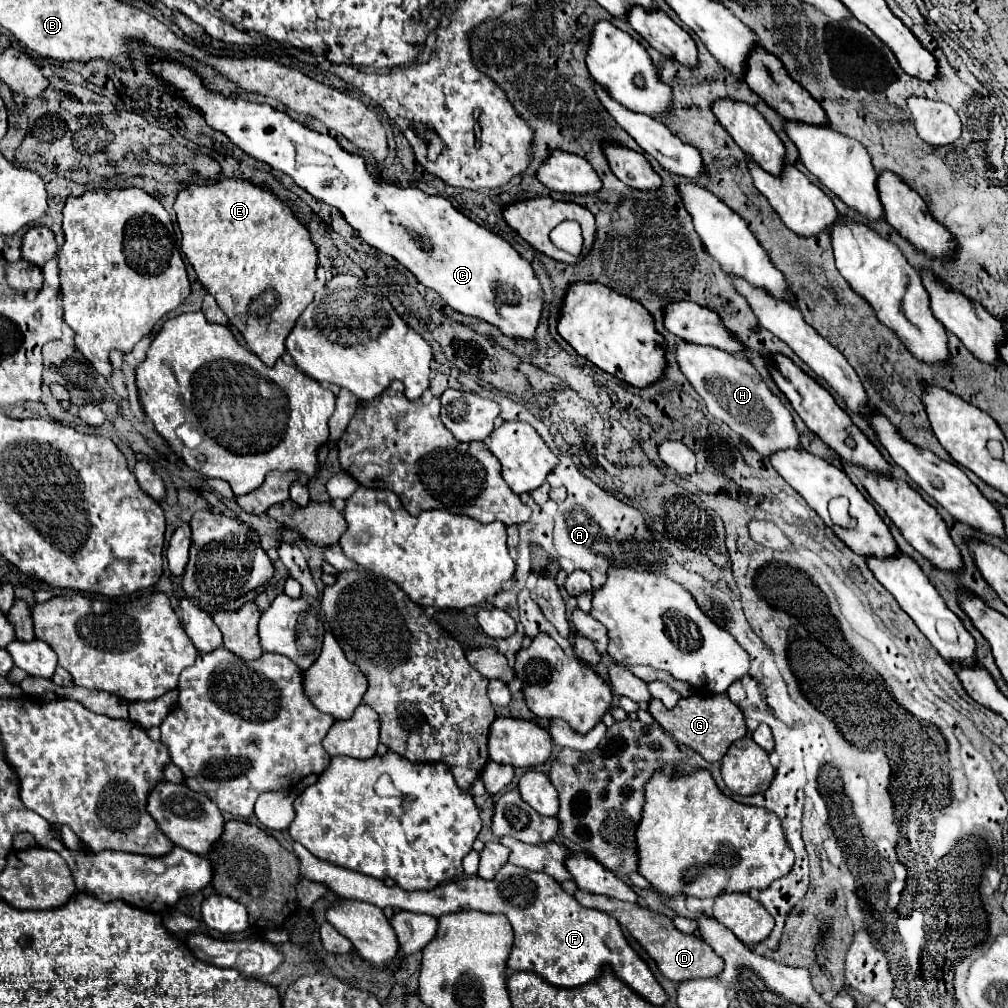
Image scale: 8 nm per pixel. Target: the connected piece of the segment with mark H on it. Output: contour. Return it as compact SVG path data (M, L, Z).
M681 341L677 347L677 361L683 375L705 401L707 411L715 419L727 423L765 461L769 461L771 453L777 453L781 449L801 449L799 431L789 409L777 395L771 393L751 361L729 355L715 347L703 347L685 341Z

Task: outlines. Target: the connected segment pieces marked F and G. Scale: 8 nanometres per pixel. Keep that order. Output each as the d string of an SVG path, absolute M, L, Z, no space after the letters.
M295 843L295 853L301 859L301 877L325 883L335 895L345 899L373 903L381 909L393 907L411 913L427 913L431 917L441 917L459 909L505 913L515 933L513 949L507 959L507 967L513 971L535 971L547 983L571 989L593 981L601 975L603 967L609 965L619 979L623 979L635 993L653 1005L663 1005L667 1001L667 993L657 983L647 963L627 943L619 921L603 911L579 905L577 899L573 895L567 895L563 887L547 873L531 873L507 863L491 881L473 875L439 885L431 891L405 891L397 885L385 887L385 883L379 879L321 861L313 857L301 843Z
M691 695L679 699L679 703L673 709L667 709L661 705L661 701L651 699L649 713L659 721L659 725L675 737L677 743L691 747L697 751L705 761L721 761L729 745L741 737L747 735L747 727L743 721L743 713L735 703L729 701L729 697L723 695Z

